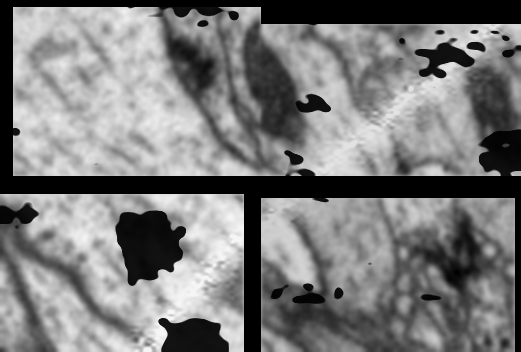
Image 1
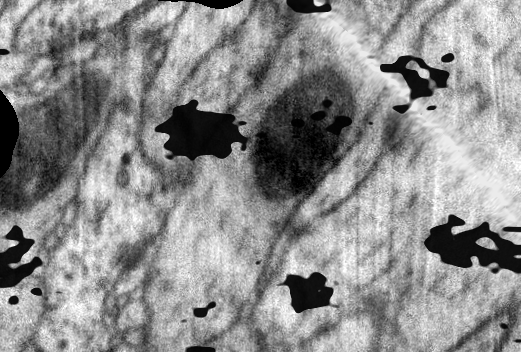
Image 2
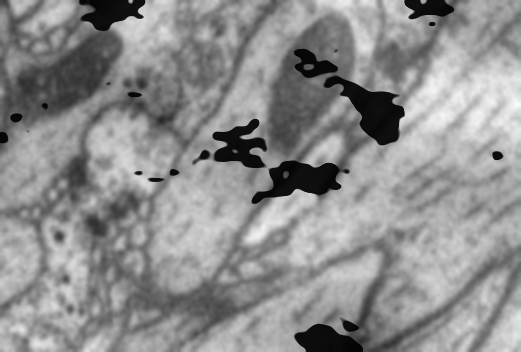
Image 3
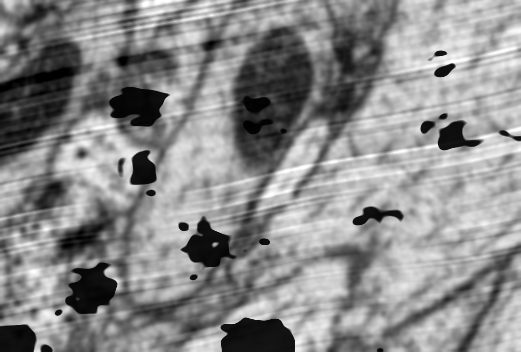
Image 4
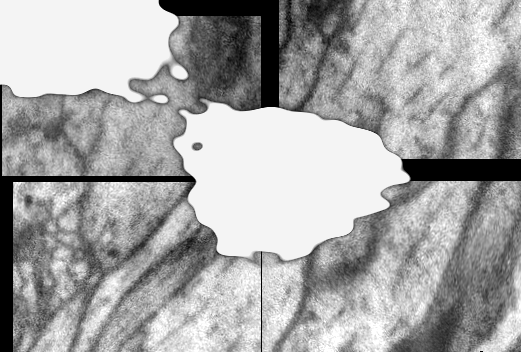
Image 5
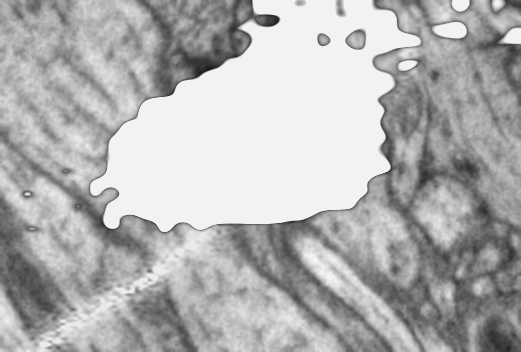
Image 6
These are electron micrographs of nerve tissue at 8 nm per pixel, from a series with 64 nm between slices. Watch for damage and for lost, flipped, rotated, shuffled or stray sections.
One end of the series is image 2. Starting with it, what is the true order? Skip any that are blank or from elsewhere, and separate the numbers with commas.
2, 4, 3, 1, 5, 6

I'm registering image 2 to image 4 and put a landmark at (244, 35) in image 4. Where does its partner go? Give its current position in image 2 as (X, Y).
(288, 63)

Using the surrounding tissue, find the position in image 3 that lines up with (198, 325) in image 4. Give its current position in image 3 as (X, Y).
(206, 325)

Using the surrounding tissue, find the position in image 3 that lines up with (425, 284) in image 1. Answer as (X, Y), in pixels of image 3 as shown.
(124, 236)

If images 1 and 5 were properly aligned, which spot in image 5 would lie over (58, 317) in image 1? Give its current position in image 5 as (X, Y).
(415, 278)

